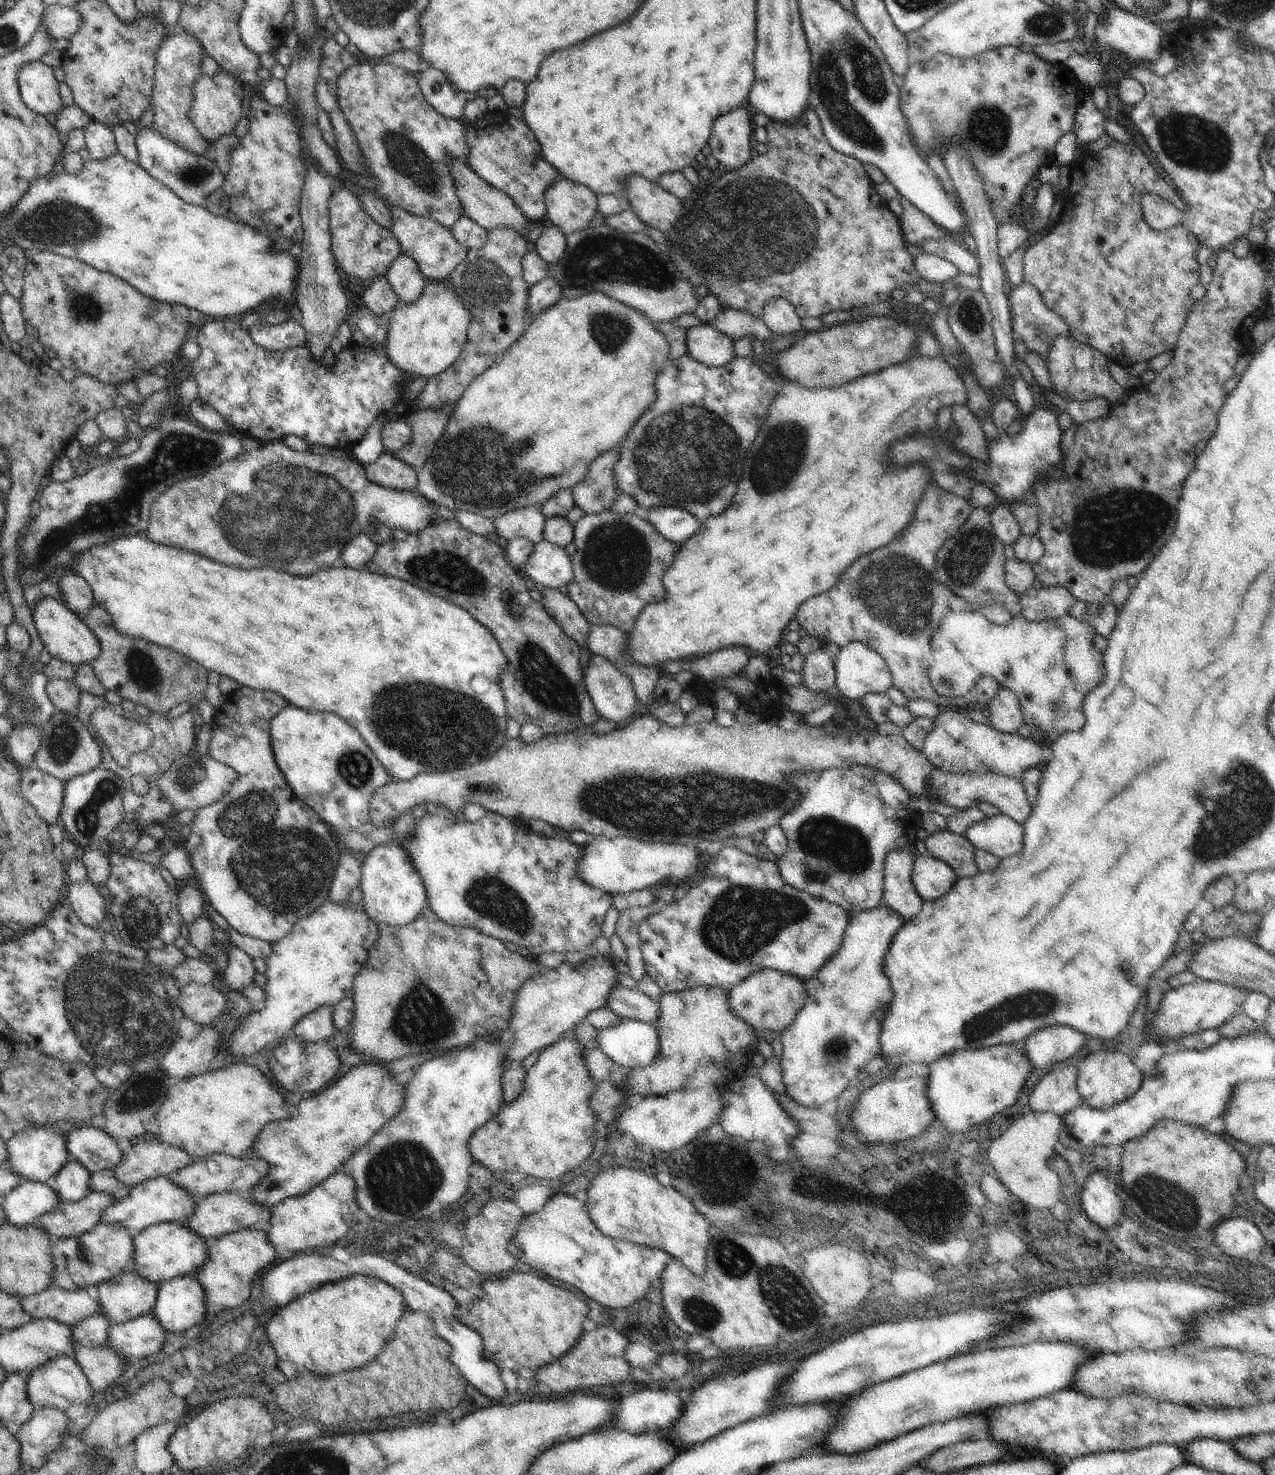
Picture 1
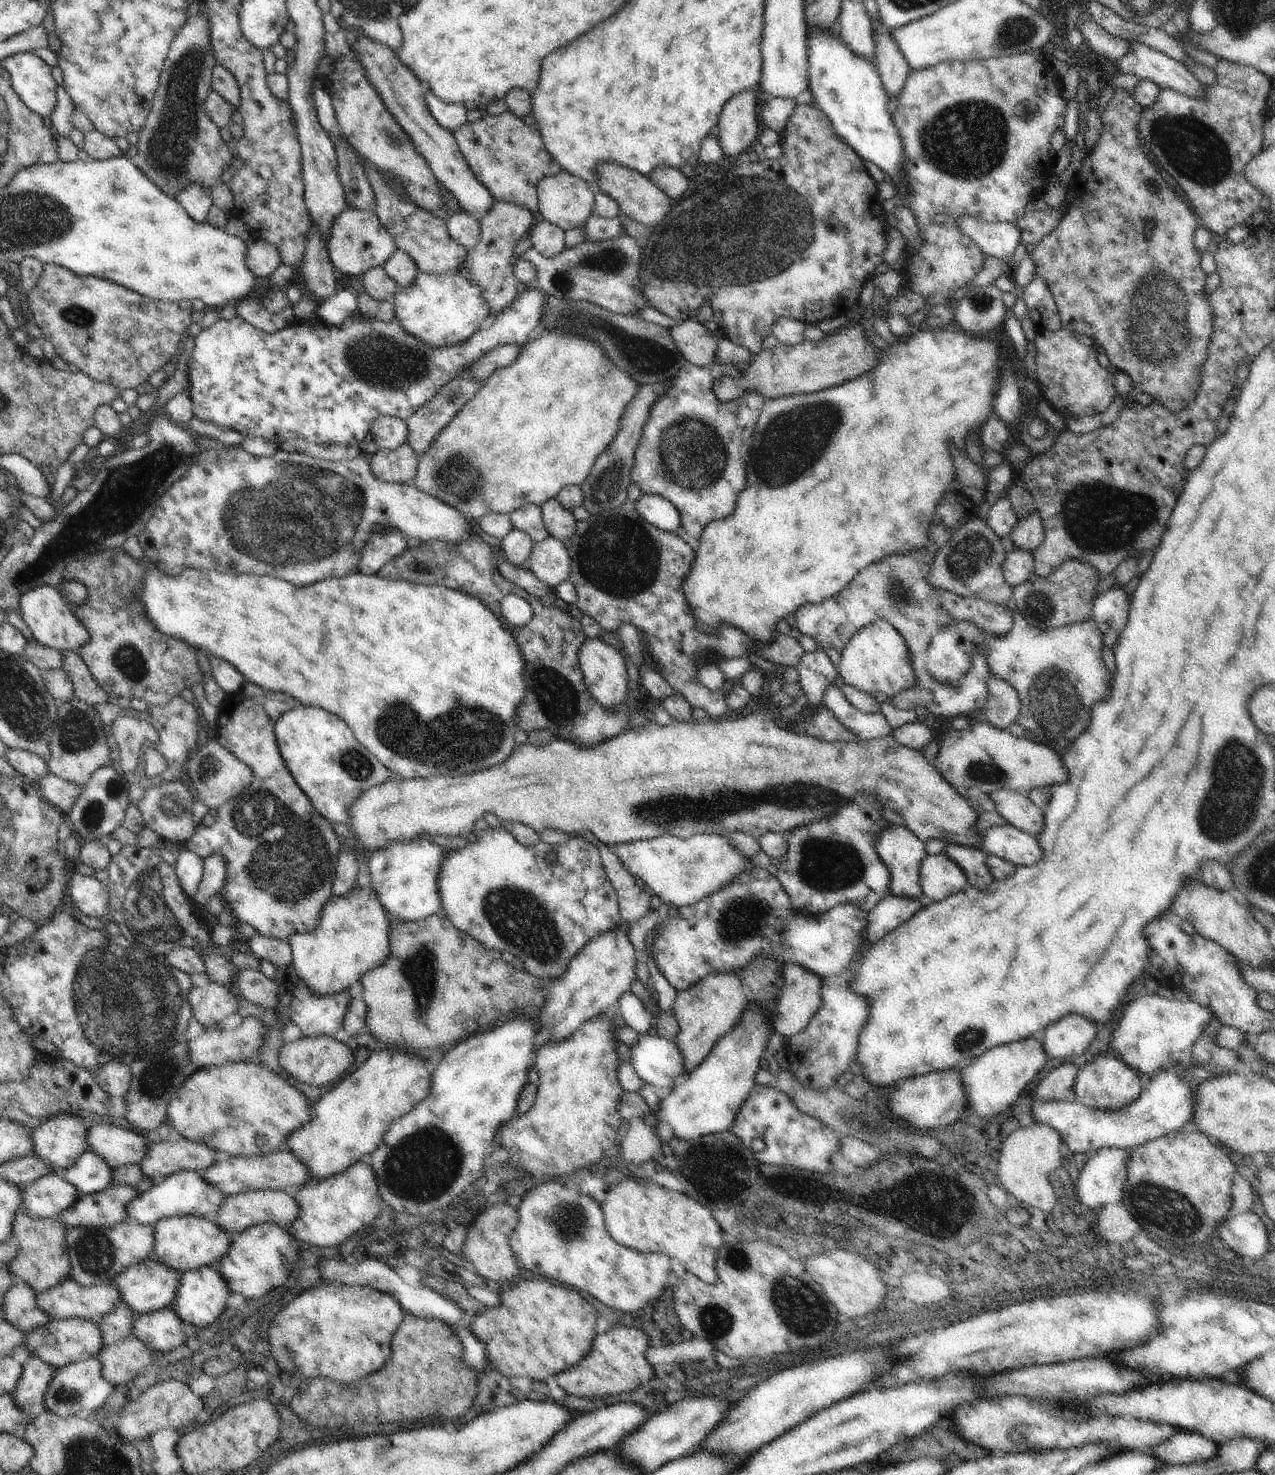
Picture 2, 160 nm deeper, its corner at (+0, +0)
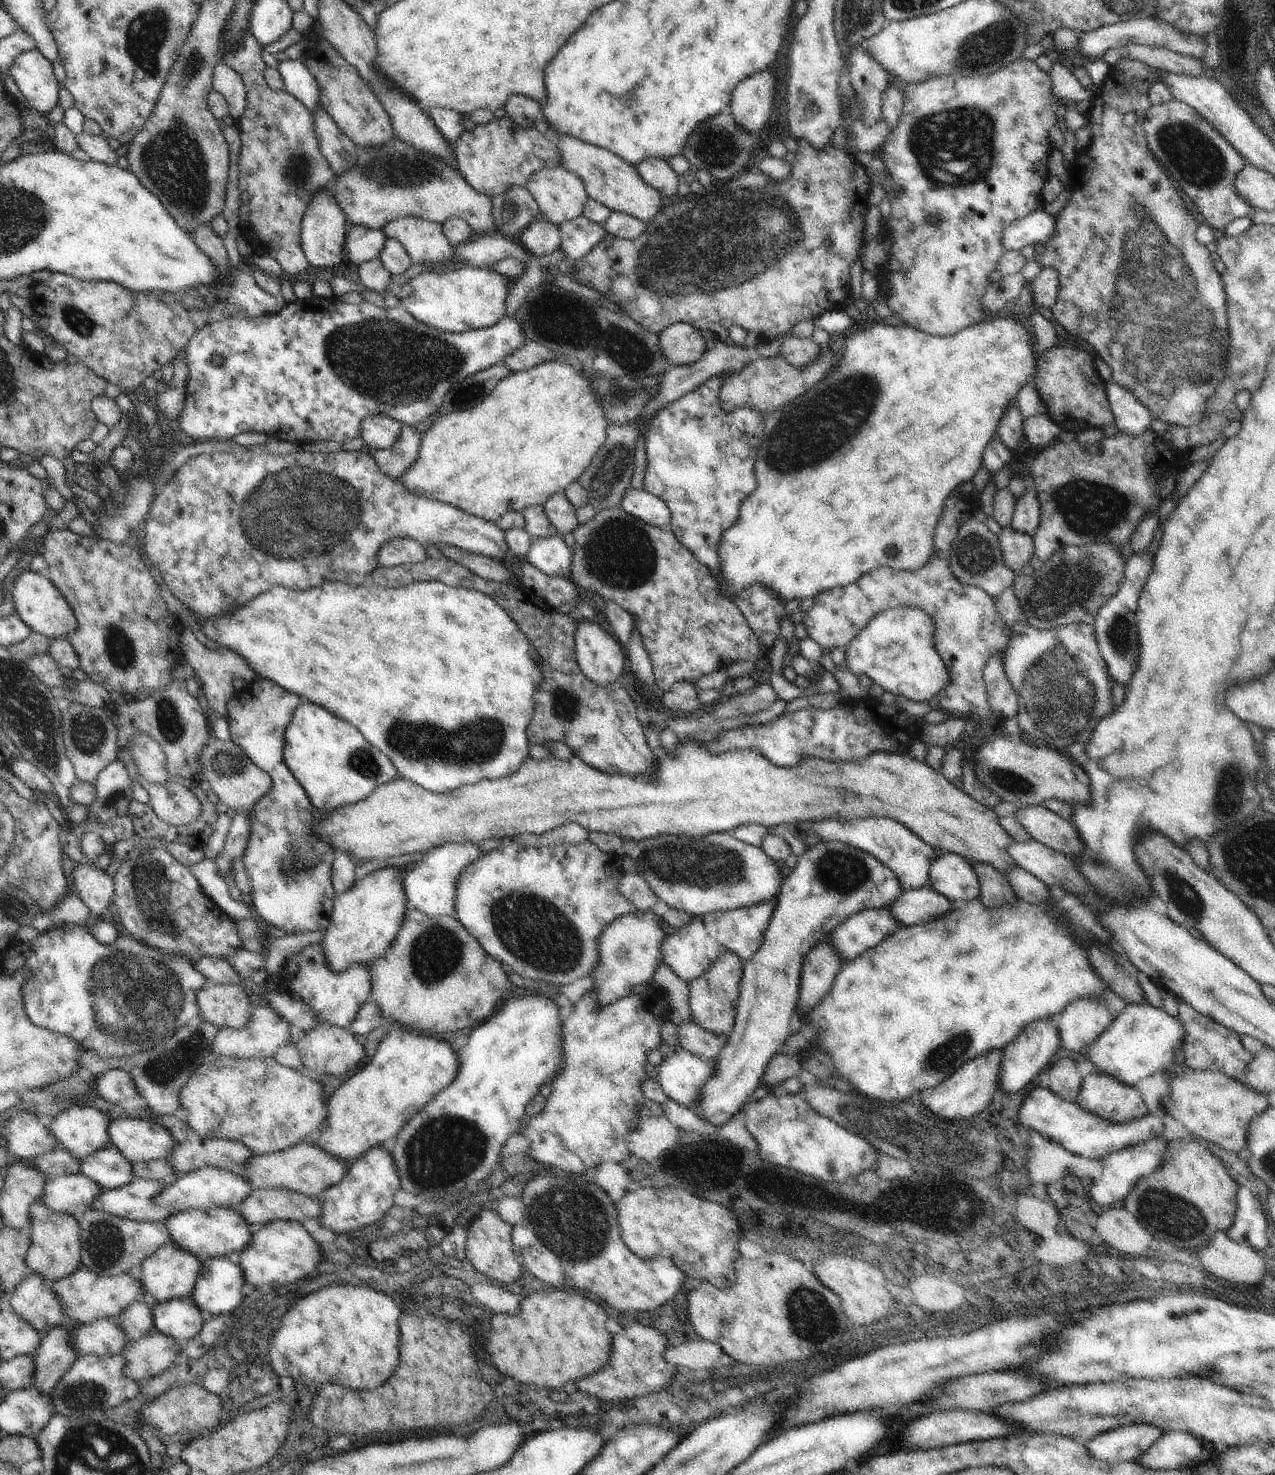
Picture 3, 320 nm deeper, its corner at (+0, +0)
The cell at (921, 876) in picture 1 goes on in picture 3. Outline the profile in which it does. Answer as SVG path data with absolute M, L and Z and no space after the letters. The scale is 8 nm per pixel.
M944 853L944 856L935 858L927 886L955 905L976 898L980 900L980 880L974 866L956 853Z

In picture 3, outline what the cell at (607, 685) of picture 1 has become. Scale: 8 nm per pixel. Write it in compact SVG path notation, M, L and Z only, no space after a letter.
M588 619L577 622L575 652L582 673L598 686L614 684L627 658L617 638Z

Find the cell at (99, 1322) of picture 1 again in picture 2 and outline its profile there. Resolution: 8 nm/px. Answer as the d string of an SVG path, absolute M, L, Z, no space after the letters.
M126 1301L117 1304L113 1310L98 1325L103 1336L104 1345L113 1345L126 1340L133 1334L133 1326L137 1317Z

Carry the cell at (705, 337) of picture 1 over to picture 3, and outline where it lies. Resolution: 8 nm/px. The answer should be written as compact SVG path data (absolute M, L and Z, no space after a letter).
M684 322L673 324L659 336L660 350L673 367L695 364L707 351L701 331Z

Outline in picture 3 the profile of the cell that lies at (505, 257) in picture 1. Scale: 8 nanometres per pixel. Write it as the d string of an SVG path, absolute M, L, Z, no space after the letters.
M512 186L492 199L492 218L496 234L518 237L530 224L540 218L539 207L525 187Z

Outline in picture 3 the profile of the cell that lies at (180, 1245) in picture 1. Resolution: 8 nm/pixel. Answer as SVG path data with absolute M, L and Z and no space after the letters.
M216 1206L210 1210L190 1208L188 1211L180 1211L170 1216L164 1224L168 1228L170 1241L174 1242L178 1248L192 1252L203 1263L208 1258L221 1258L242 1251L252 1240L253 1233L253 1229L236 1210L224 1206Z

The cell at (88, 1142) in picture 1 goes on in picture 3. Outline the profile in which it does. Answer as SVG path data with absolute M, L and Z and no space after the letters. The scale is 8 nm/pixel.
M146 1118L113 1120L108 1136L109 1145L116 1146L132 1165L166 1159L177 1144L164 1126Z

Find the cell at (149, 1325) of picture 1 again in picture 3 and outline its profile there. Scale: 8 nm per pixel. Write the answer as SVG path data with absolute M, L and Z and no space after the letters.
M192 1298L168 1300L153 1310L154 1330L164 1336L172 1336L182 1344L192 1340L200 1332L206 1316L194 1304Z

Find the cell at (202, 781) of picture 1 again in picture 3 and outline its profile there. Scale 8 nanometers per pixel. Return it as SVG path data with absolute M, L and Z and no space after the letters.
M212 736L208 746L200 754L199 766L199 778L209 782L211 792L218 797L218 802L237 812L251 810L252 806L272 788L272 778L264 770L256 767L256 764L246 756L246 752L232 741L218 740Z

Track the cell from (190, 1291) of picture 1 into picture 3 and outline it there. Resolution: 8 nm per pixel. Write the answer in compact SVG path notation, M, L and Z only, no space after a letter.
M208 1258L200 1268L190 1297L207 1317L228 1314L242 1305L244 1272L228 1258Z

